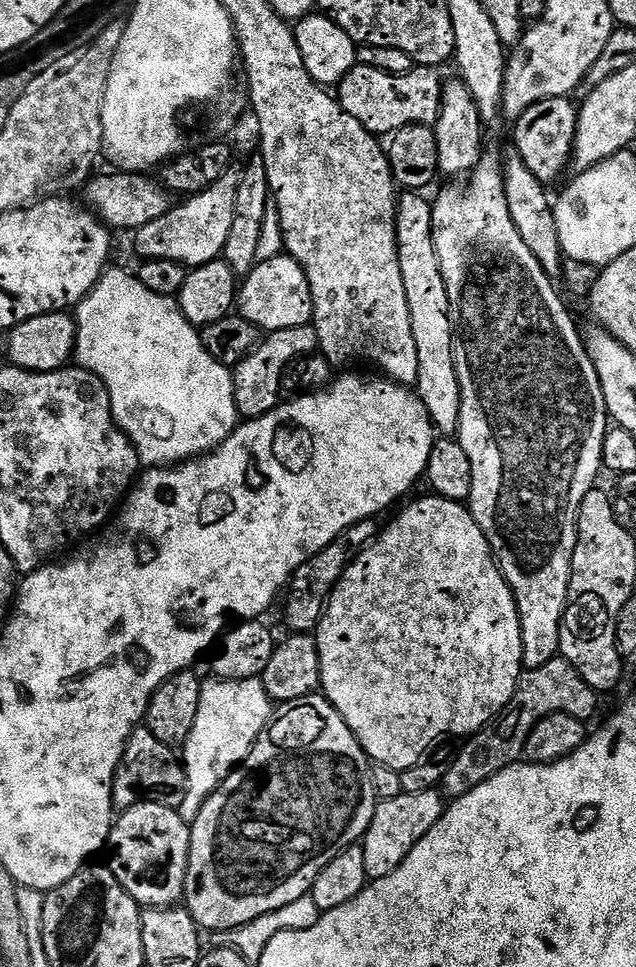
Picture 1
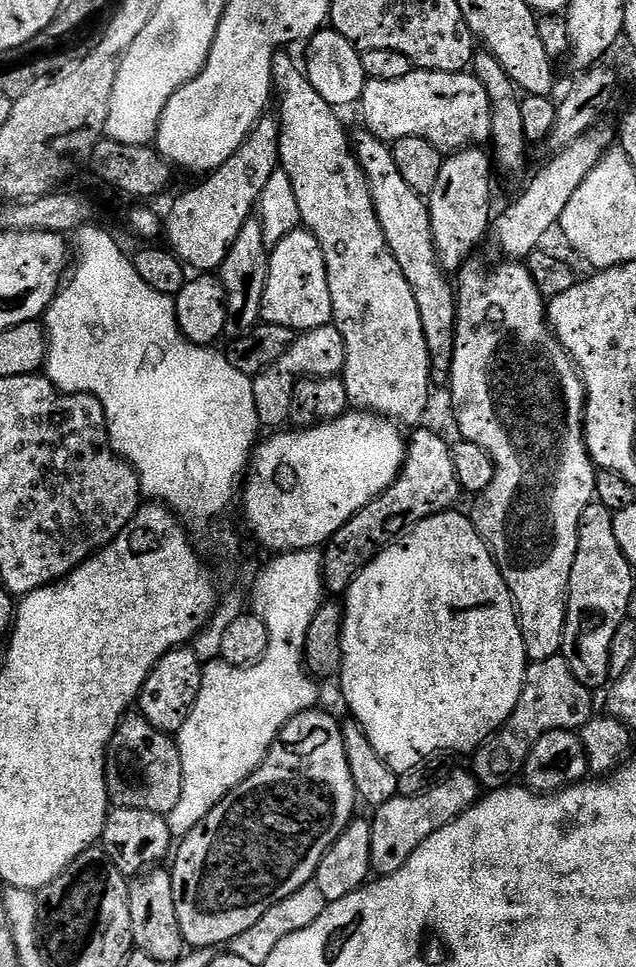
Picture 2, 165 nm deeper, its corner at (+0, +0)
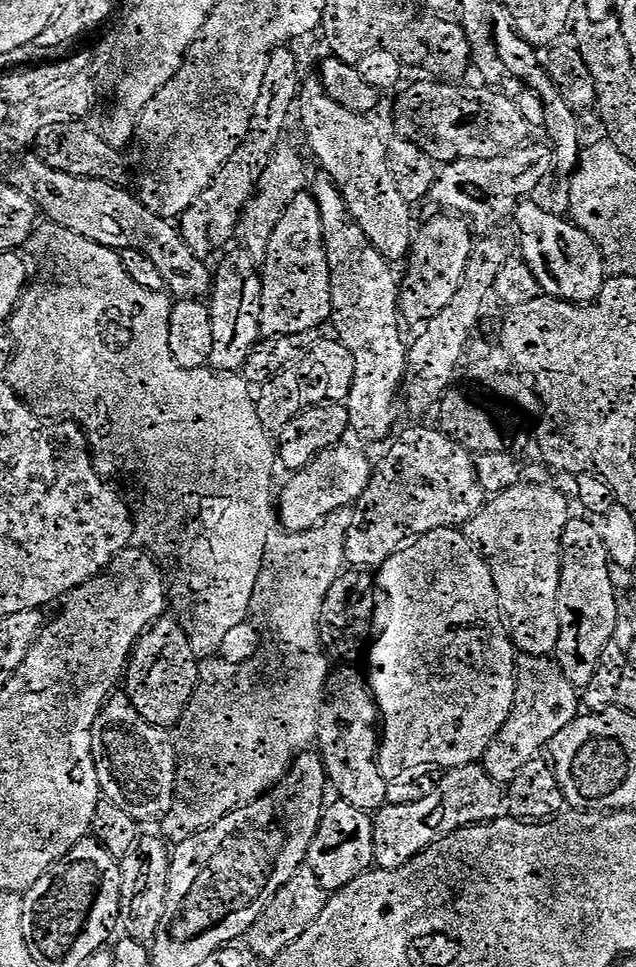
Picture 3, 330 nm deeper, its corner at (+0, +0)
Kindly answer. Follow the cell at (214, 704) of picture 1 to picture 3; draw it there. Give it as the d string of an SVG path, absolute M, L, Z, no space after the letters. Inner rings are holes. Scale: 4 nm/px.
M341 510L331 512L318 526L305 532L273 530L270 534L250 609L264 637L264 647L250 662L231 664L213 658L201 663L200 681L178 725L178 736L180 732L181 737L176 801L170 814L158 824L169 845L186 842L186 838L217 824L235 808L263 796L284 777L293 760L311 745L308 743L317 739L324 684L330 671L329 657L320 644L320 611L330 586L334 586L341 572L345 571L344 547L351 525L352 512Z

